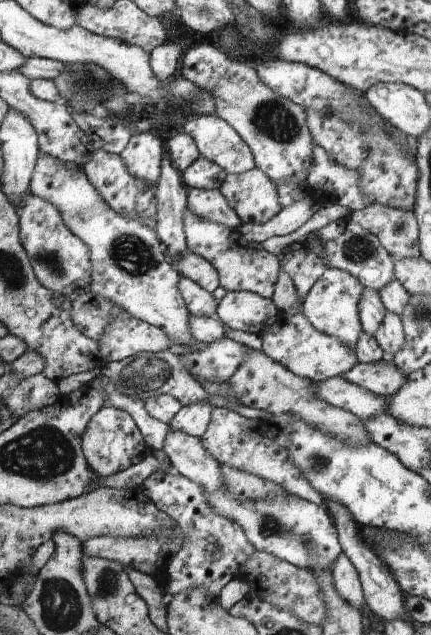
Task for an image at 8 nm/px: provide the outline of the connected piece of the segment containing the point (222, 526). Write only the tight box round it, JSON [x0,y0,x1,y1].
[140,470,256,597]

